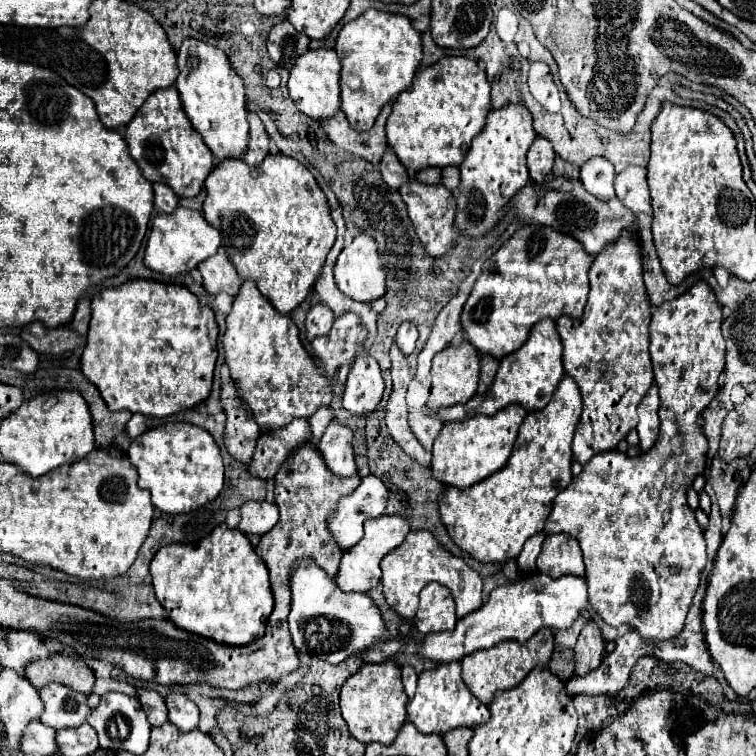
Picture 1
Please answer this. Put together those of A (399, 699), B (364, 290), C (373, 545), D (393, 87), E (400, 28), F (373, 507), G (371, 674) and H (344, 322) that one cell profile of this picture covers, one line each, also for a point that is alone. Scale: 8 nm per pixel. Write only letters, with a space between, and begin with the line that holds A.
A G
B
C
D E
F
H

